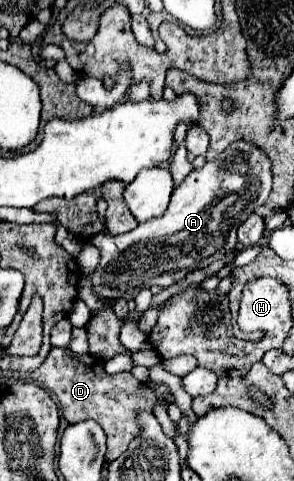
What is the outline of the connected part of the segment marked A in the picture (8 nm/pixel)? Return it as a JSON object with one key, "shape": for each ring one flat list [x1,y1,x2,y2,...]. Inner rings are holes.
{"shape":[[235,141,235,145,229,145,227,151,219,153,215,161,205,163,201,169,195,169,185,177,185,181,173,191,171,205,161,217,155,217,147,223,139,223,133,231,125,235,113,237,109,233,99,233,91,239,95,247,101,251,99,265,89,275,93,295,109,301,121,297,129,301,135,297,135,293,141,291,141,287,143,289,149,289,153,285,171,287,173,283,181,281,187,273,203,269,215,261,221,261,231,249,237,247,237,227,247,219,247,215,255,211,255,207,263,205,263,201,271,193,271,183,273,173,269,157,251,143]]}

